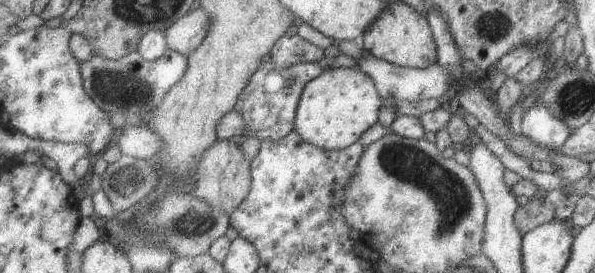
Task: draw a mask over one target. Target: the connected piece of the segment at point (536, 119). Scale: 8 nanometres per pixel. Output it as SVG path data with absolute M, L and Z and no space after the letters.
M537 100L530 106L529 110L521 116L521 134L528 137L535 145L541 146L549 151L558 150L565 138L572 132L559 117L551 116L544 105Z

